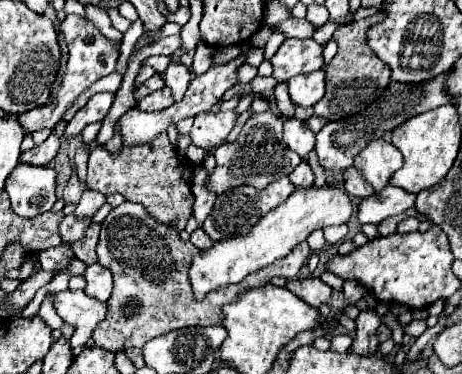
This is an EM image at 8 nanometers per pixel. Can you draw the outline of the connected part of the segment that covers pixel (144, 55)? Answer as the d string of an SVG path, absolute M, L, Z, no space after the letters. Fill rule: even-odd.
M174 35L174 37L164 37L152 45L146 45L144 49L140 49L140 53L134 53L134 61L140 65L142 61L146 61L148 57L152 55L172 55L176 49L180 49L182 45L182 39L180 35Z

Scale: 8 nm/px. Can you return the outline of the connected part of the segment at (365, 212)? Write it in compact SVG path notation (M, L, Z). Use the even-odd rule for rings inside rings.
M386 185L382 193L374 193L370 197L364 197L358 205L358 219L360 223L380 223L392 215L400 215L406 209L414 207L416 195L406 193L400 187Z

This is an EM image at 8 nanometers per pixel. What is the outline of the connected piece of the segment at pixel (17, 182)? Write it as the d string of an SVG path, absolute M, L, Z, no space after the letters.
M16 165L4 189L16 215L28 219L42 215L56 203L56 171L52 167Z

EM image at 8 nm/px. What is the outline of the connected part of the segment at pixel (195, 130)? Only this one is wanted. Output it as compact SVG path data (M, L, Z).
M234 111L198 113L198 117L194 117L190 139L196 147L202 147L202 149L208 151L208 149L224 143L224 139L232 131L234 123L236 123Z

